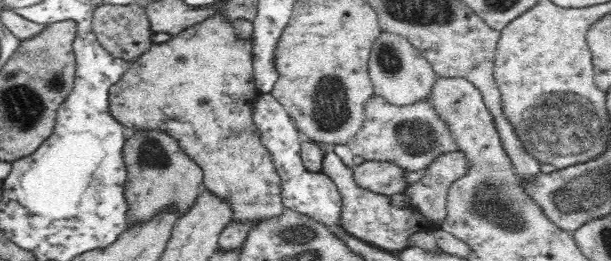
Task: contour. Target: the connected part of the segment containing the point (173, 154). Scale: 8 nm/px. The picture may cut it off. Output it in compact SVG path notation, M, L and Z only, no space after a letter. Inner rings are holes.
M138 130L127 133L123 148L123 161L127 168L127 181L124 187L124 198L127 200L127 216L130 227L150 221L162 210L175 210L180 216L190 210L196 202L203 186L203 172L183 150L177 146L177 140L168 136L163 130Z

